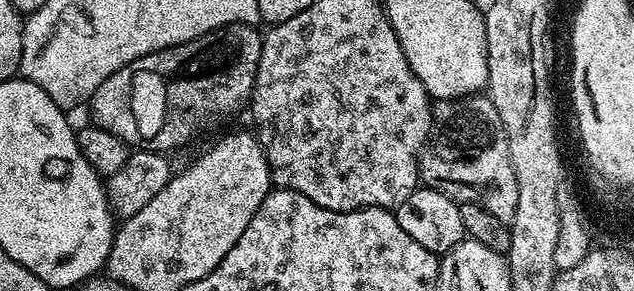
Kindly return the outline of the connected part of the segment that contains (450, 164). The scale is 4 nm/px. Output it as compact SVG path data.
M485 93L477 95L463 95L460 99L436 99L431 104L431 134L428 135L426 144L419 153L419 182L424 187L431 184L431 179L439 179L439 171L443 171L443 183L455 183L455 179L459 179L459 197L456 203L463 205L463 187L483 187L483 191L479 191L479 195L474 197L474 206L480 208L487 199L491 199L491 187L487 187L487 183L503 183L503 179L507 179L507 154L509 153L509 141L505 129L501 125L501 116L497 114L497 109L493 105L493 101Z

